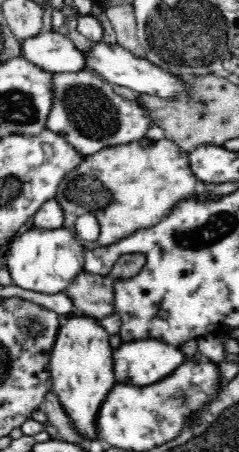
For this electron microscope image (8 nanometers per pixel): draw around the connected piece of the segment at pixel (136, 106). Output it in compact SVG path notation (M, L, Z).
M82 70L82 72L54 73L54 107L47 121L47 130L66 138L74 149L83 155L96 154L104 148L130 144L146 138L148 131L154 125L153 117L148 108L139 100L127 100L114 93L112 85L105 83L98 75Z

